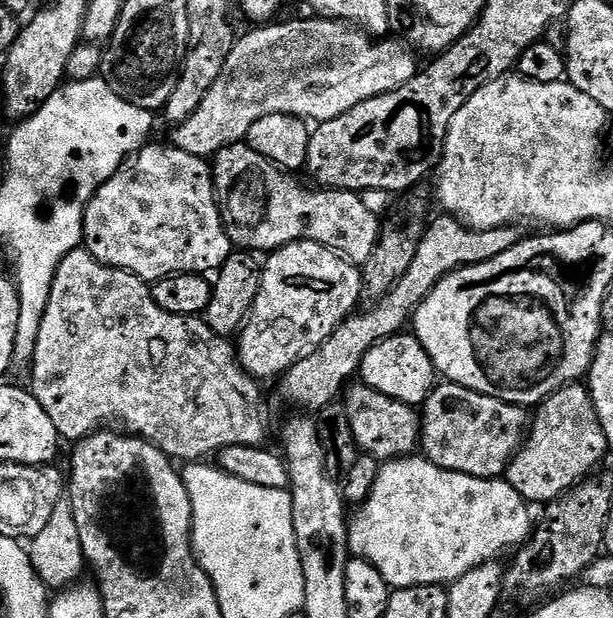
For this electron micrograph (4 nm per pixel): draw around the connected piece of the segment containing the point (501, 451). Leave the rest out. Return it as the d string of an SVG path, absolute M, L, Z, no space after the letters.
M439 384L420 406L421 452L427 461L448 471L501 478L524 440L528 429L526 413L521 405L509 405L459 385Z

